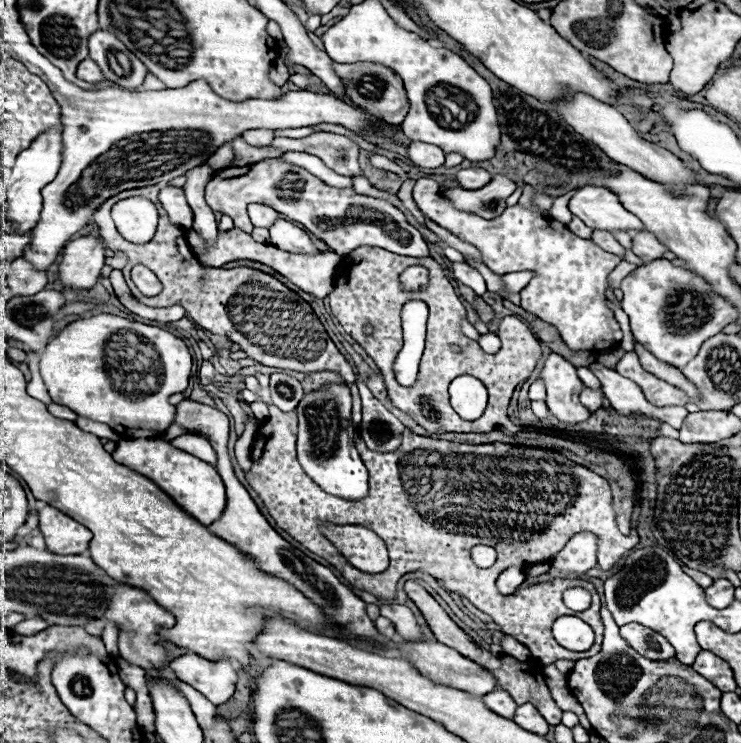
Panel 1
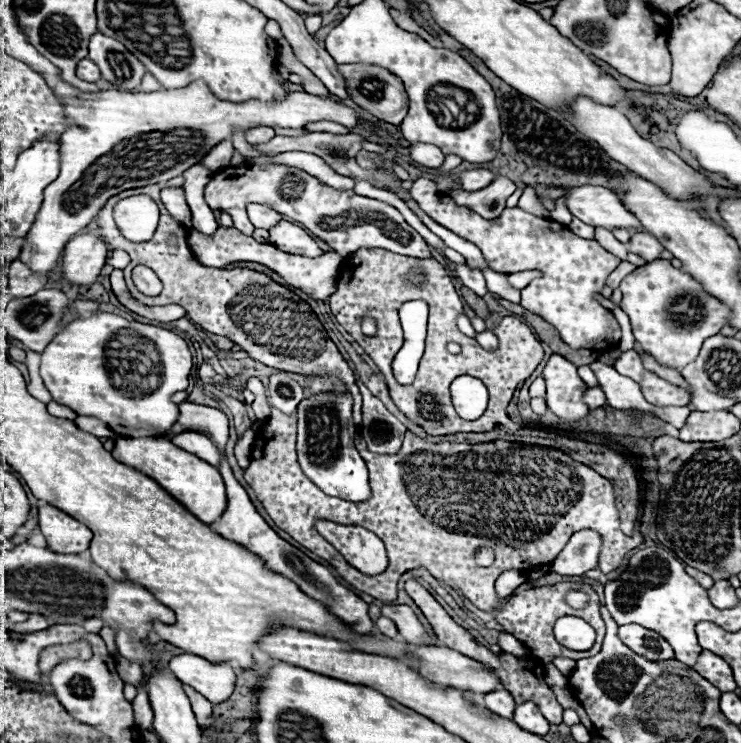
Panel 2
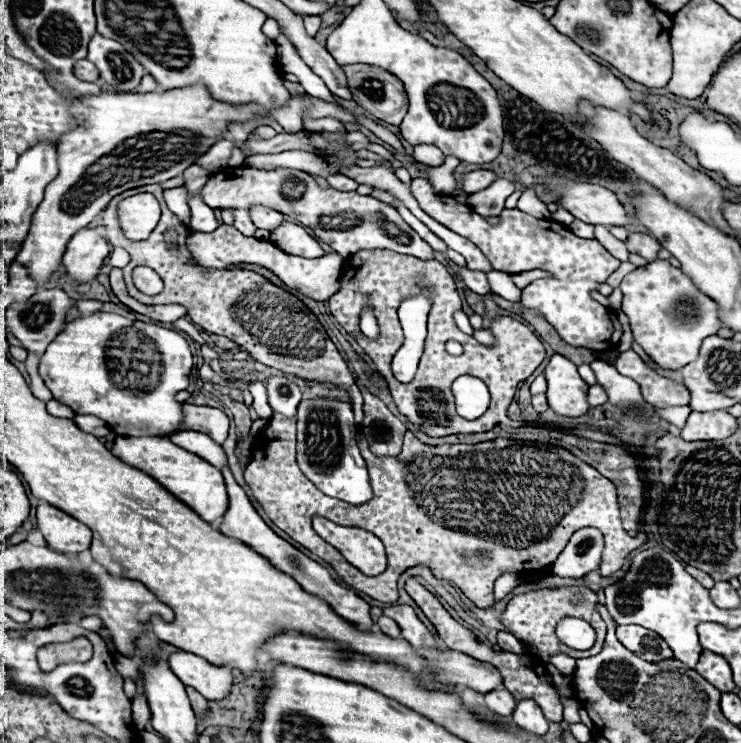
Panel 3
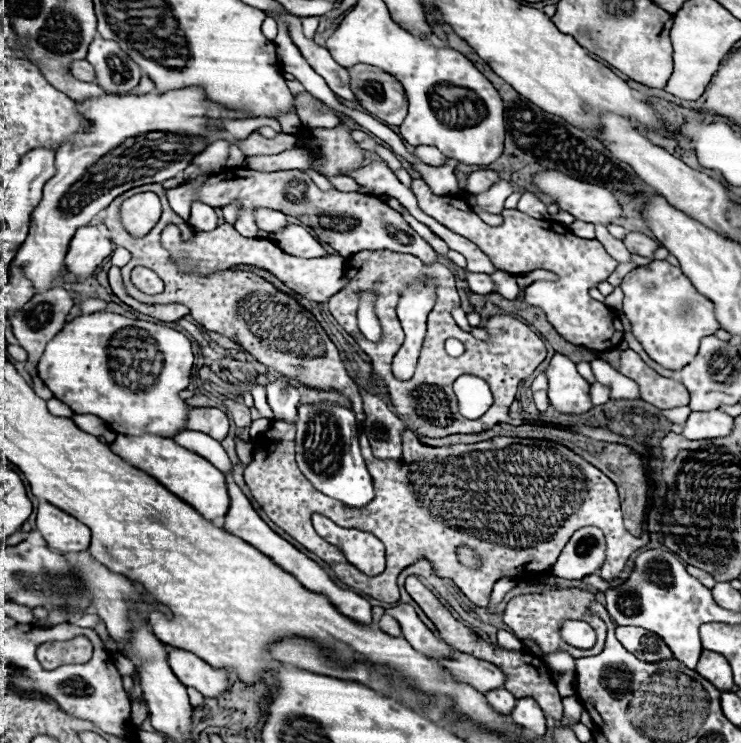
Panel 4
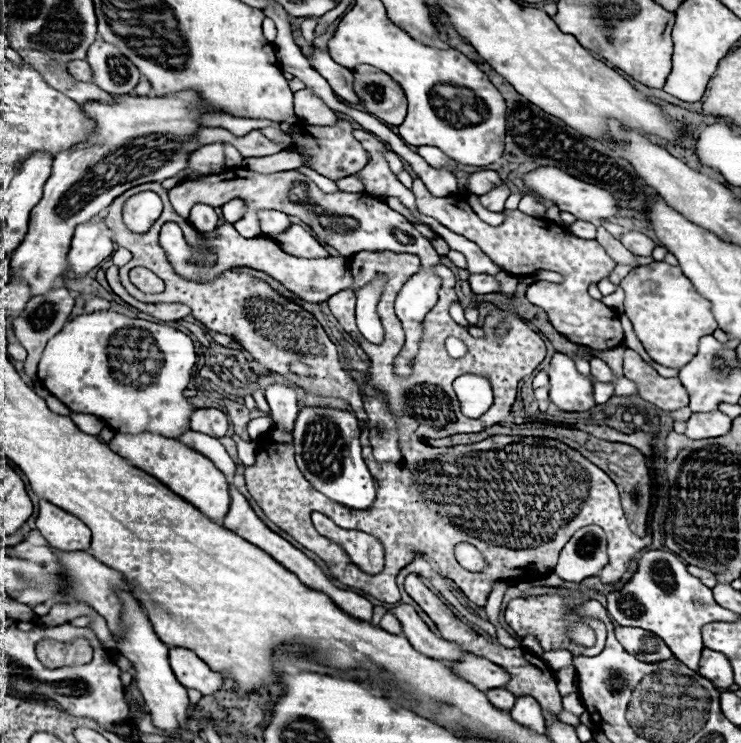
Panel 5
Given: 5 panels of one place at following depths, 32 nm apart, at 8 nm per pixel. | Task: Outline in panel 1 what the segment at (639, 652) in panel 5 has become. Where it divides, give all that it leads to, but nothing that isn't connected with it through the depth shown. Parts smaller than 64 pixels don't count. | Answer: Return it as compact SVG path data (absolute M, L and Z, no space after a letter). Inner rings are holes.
M628 624L620 628L620 636L644 658L648 660L670 660L674 658L674 648L658 632L644 628L642 624Z

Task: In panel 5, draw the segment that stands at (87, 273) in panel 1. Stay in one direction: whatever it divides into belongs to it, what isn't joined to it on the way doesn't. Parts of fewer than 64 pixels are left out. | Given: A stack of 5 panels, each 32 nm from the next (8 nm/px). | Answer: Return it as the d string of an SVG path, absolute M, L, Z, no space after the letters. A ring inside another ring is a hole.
M90 220L76 228L68 262L76 274L84 276L112 252L114 252L114 242L110 240L110 230L106 228L106 224Z

